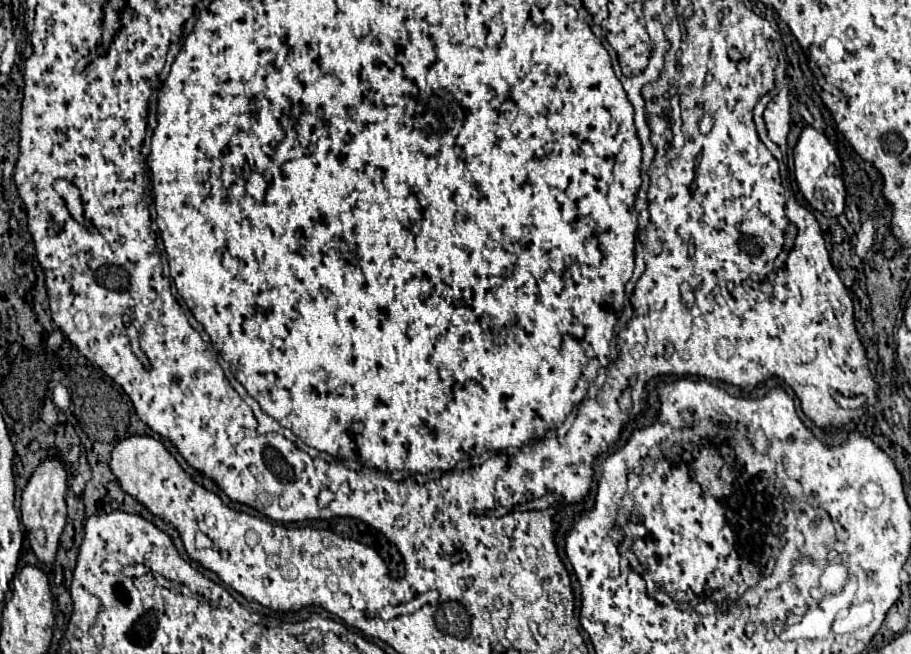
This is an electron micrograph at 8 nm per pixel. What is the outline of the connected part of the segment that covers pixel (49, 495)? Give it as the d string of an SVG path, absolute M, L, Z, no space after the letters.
M52 449L48 457L36 467L32 473L26 489L22 491L22 523L26 527L26 535L30 541L30 547L38 561L52 565L58 549L58 539L66 523L66 471L62 463L56 459L56 451Z

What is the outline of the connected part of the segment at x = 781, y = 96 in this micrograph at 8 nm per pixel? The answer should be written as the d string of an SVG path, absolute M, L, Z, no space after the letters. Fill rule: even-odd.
M783 88L771 99L763 114L767 134L779 146L785 161L788 152L787 137L791 126L789 97L789 89Z

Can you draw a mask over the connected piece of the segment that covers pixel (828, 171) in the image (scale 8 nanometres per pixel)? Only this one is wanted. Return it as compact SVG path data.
M806 127L800 133L800 139L794 147L794 177L796 183L806 197L806 201L826 217L836 217L844 211L846 189L842 181L842 165L836 155L836 149L824 137L824 133L816 131L814 127Z

